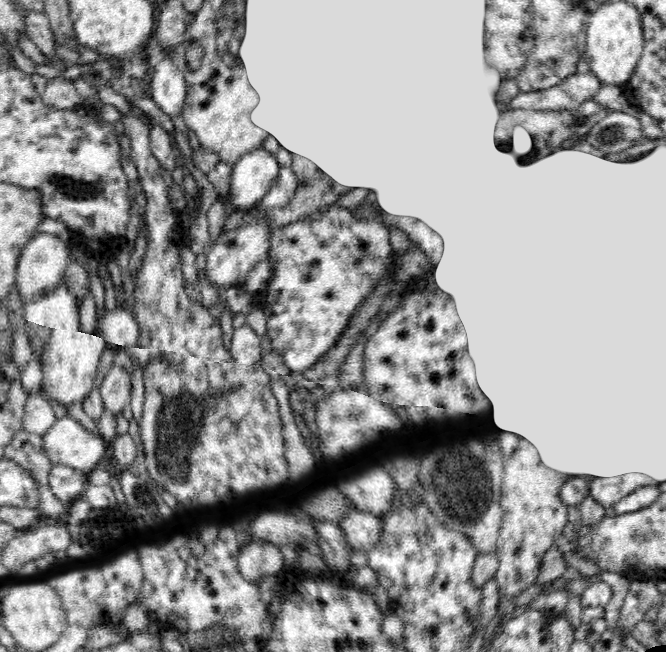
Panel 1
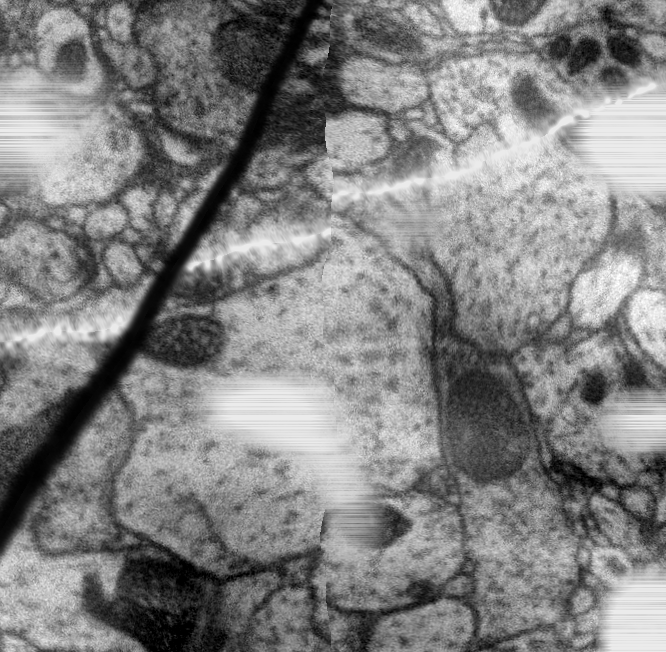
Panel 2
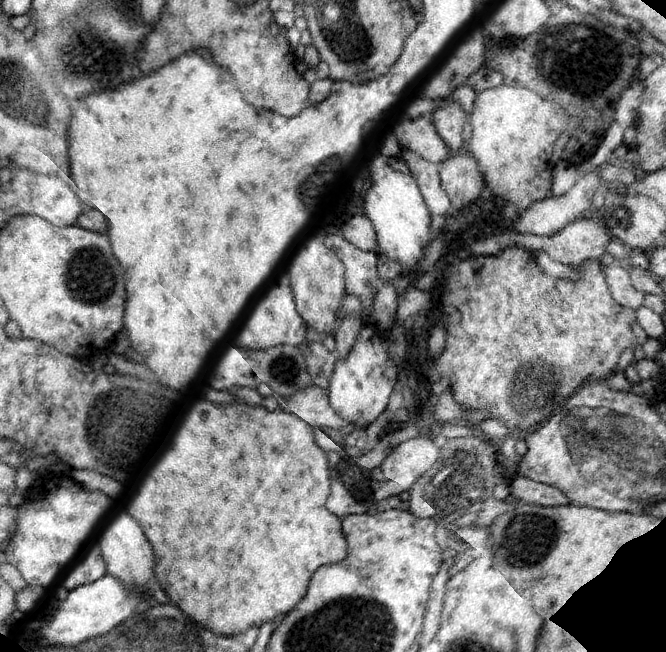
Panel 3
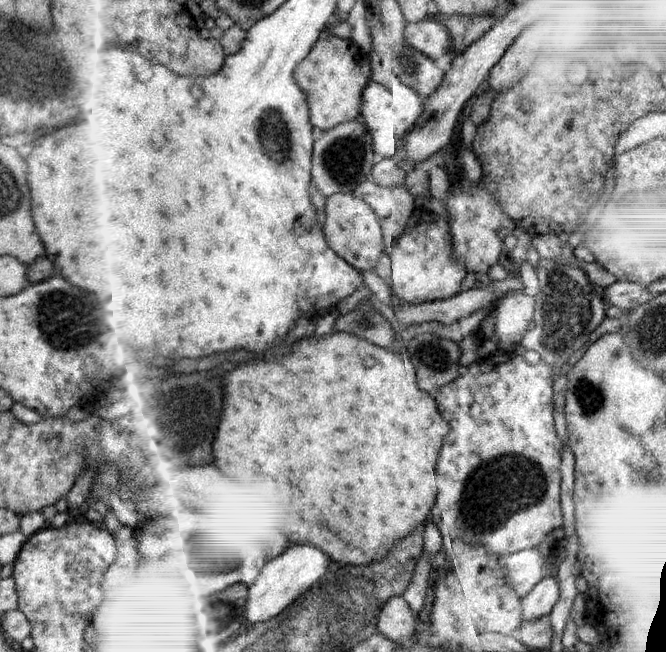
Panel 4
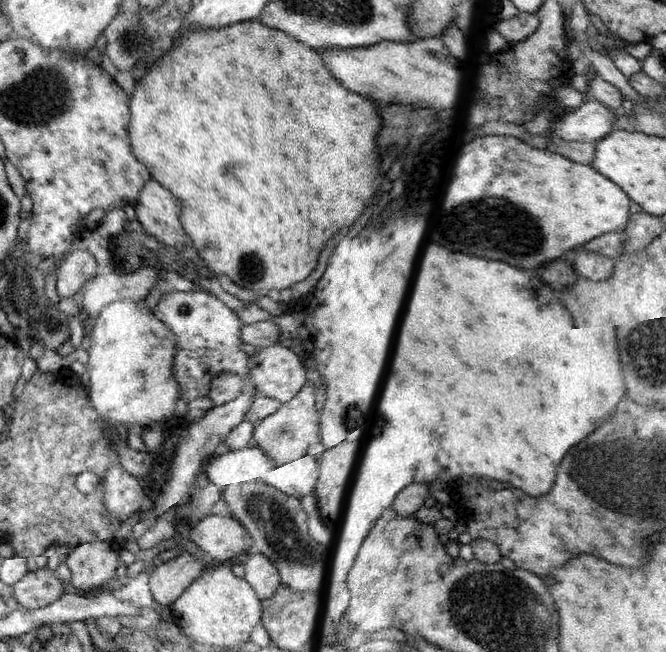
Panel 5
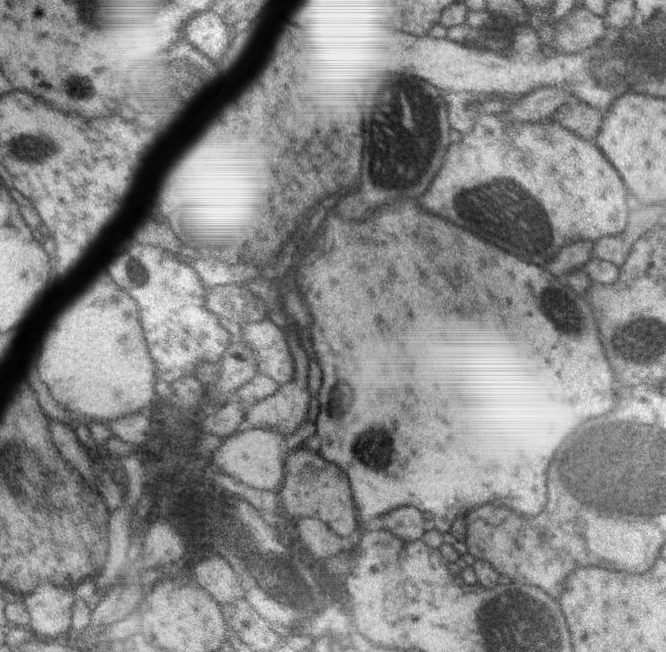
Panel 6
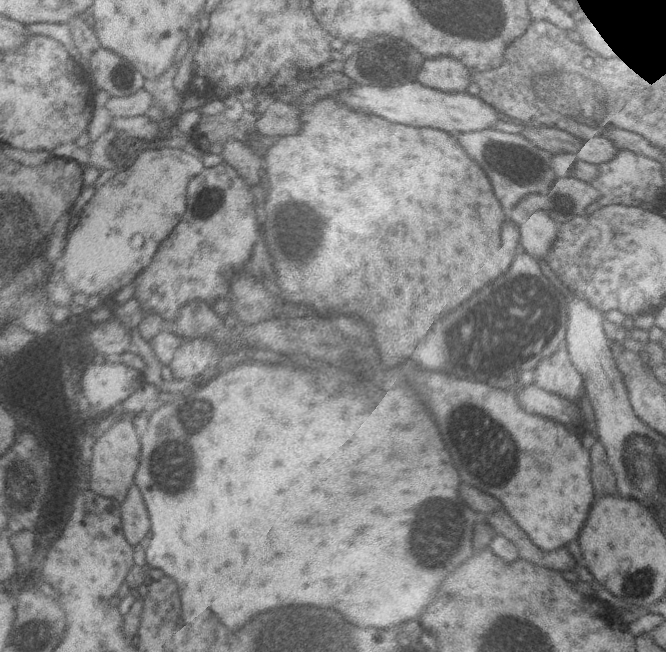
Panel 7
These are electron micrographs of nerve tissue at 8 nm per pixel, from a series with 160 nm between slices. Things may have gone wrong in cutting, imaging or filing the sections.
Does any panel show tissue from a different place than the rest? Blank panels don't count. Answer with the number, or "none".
1

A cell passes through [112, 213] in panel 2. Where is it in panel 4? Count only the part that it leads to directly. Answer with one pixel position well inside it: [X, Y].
[412, 1]

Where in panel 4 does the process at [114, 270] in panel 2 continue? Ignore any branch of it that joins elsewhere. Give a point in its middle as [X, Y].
[430, 38]

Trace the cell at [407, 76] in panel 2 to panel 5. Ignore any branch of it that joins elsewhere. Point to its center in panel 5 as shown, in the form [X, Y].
[80, 266]

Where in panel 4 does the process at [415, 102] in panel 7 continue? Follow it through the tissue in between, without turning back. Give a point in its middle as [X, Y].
[292, 570]

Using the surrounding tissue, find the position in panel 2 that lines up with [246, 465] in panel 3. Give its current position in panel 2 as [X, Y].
[473, 238]

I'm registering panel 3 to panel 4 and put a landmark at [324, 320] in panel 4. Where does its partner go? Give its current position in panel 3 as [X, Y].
[254, 353]

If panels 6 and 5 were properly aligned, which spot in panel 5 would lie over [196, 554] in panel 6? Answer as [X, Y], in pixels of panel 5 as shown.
[241, 555]

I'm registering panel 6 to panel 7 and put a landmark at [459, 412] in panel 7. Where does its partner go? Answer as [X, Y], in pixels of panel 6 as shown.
[452, 207]

